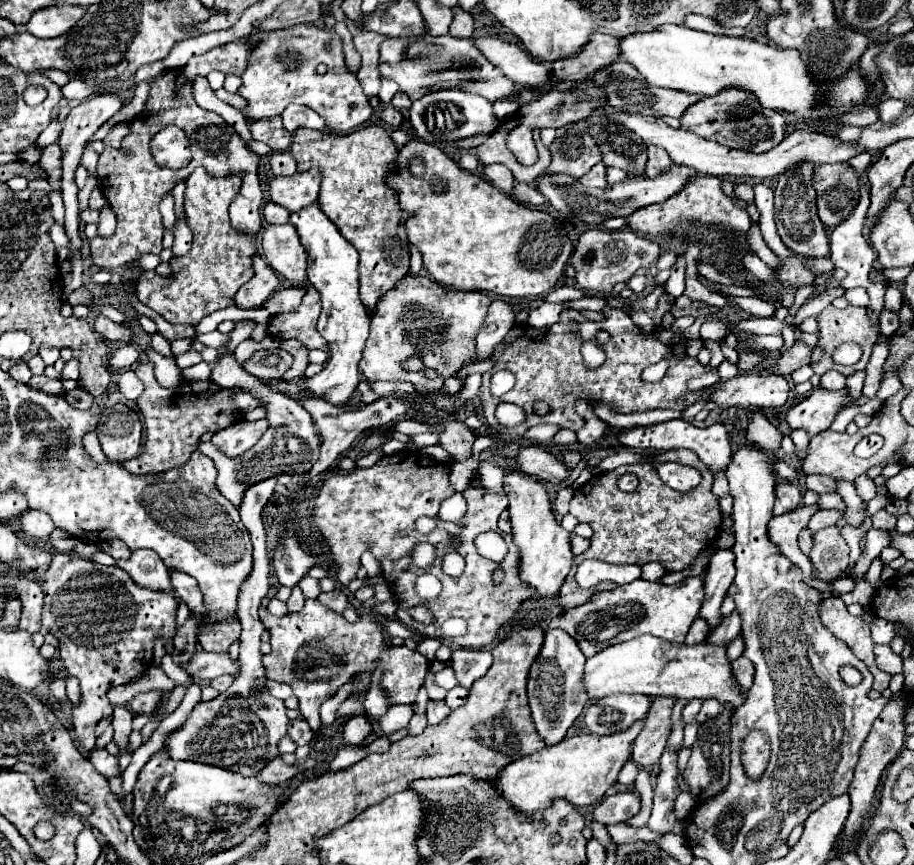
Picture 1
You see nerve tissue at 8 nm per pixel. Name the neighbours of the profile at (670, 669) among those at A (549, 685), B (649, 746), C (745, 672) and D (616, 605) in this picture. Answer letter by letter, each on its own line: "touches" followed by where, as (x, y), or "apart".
A: touches (582, 684)
B: touches (665, 695)
C: touches (734, 680)
D: touches (634, 638)

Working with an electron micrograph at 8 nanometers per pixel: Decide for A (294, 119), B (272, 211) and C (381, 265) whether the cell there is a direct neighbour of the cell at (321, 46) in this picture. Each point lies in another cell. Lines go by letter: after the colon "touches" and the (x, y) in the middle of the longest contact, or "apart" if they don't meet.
A: touches (309, 108)
B: apart
C: touches (340, 133)

